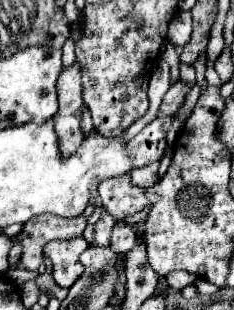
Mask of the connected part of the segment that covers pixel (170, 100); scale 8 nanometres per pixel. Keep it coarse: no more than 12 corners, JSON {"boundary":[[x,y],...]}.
{"boundary":[[177,82],[167,90],[159,108],[163,114],[173,114],[183,104],[191,84]]}

